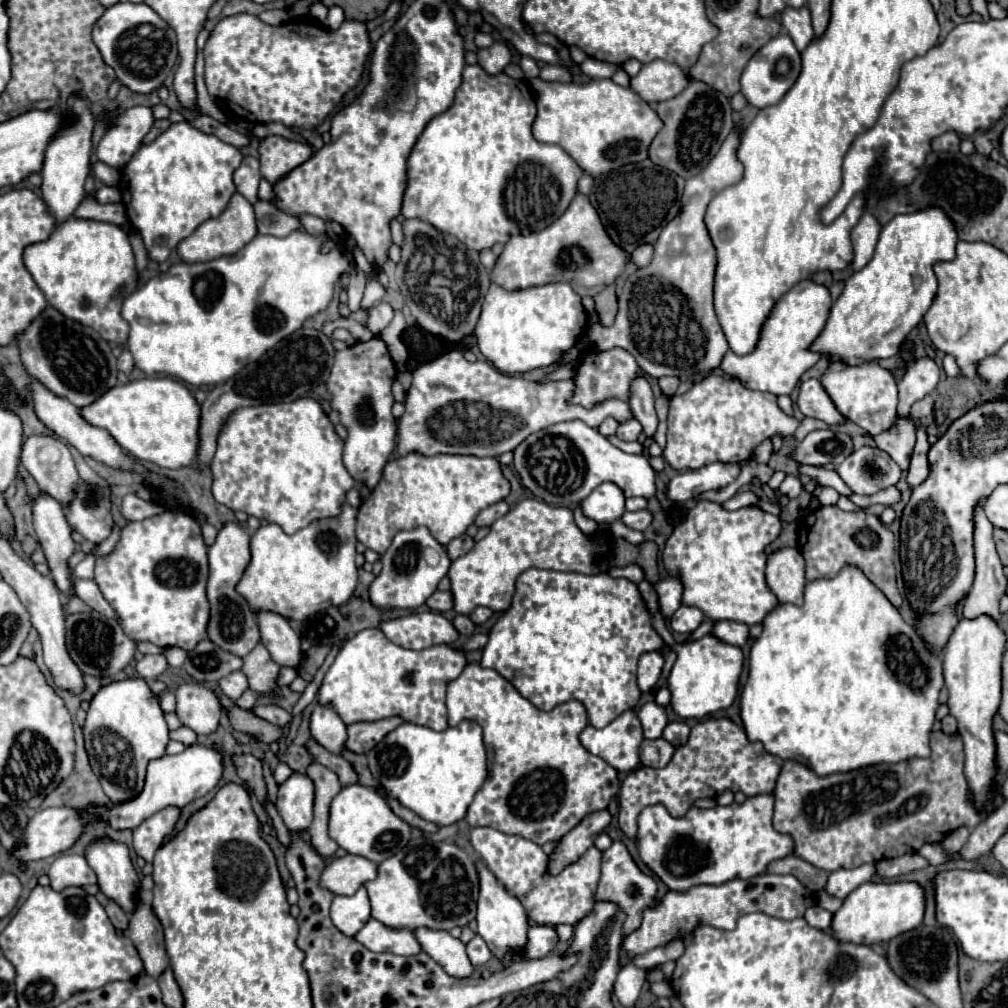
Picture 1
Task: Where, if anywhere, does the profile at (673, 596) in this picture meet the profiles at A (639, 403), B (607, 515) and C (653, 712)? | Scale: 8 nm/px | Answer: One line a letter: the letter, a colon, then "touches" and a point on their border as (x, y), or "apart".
A: apart
B: apart
C: apart

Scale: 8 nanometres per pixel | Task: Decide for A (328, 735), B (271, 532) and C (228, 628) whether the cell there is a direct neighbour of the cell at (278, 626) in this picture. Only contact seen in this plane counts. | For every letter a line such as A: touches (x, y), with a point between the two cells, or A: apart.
A: apart
B: touches (274, 611)
C: touches (257, 627)

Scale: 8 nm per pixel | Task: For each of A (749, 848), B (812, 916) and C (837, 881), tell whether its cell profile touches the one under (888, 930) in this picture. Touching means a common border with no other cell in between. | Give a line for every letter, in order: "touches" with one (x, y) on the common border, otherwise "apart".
A: apart
B: touches (831, 921)
C: touches (858, 887)

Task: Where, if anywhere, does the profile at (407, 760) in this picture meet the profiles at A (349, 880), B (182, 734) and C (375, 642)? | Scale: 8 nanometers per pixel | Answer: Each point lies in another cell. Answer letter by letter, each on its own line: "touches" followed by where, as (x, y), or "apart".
A: apart
B: apart
C: touches (426, 725)

